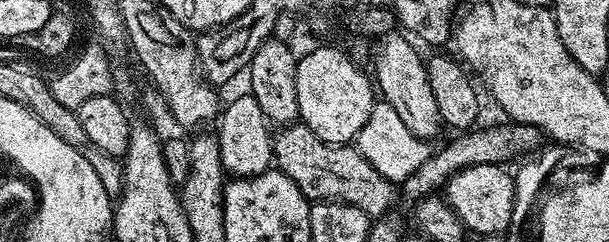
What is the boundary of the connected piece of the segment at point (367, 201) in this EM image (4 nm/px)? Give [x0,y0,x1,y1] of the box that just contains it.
[272,124,398,220]

